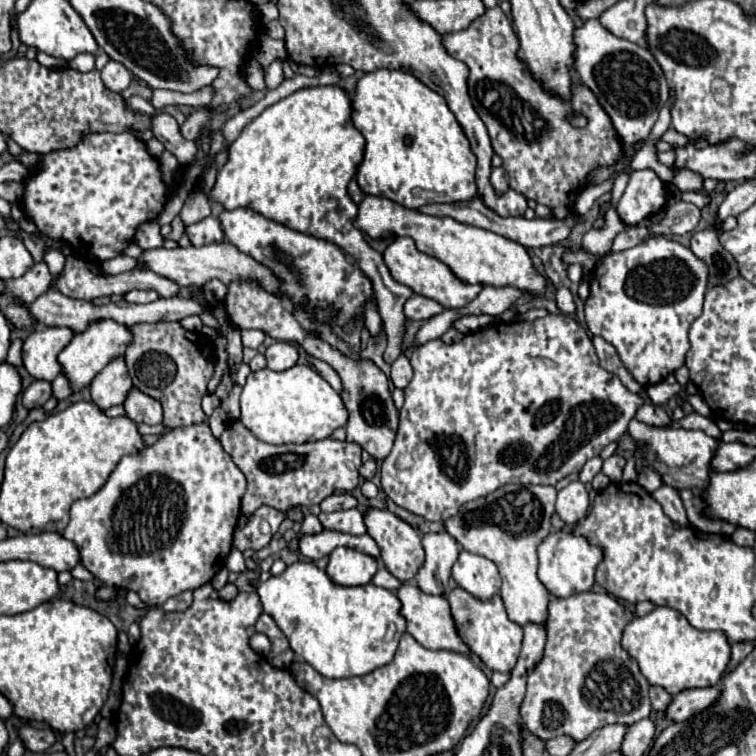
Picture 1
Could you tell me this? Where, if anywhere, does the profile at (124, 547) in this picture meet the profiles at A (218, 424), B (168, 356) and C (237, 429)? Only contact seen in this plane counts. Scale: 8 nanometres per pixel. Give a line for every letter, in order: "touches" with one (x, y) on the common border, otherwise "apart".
A: touches (212, 432)
B: touches (188, 425)
C: touches (238, 469)

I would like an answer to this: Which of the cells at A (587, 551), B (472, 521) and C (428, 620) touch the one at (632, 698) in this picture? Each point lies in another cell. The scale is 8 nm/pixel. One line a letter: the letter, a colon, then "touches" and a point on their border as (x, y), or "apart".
A: touches (574, 594)
B: touches (548, 612)
C: apart

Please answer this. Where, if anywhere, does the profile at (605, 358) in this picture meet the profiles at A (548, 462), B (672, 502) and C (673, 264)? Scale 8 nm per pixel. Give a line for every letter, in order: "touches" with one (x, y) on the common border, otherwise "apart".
A: touches (610, 371)
B: apart
C: touches (620, 359)

